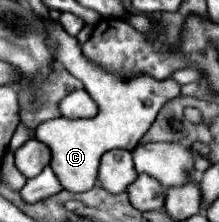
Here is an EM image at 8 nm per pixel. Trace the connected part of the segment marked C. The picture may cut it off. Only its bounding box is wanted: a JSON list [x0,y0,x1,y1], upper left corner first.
[35,22,179,192]

